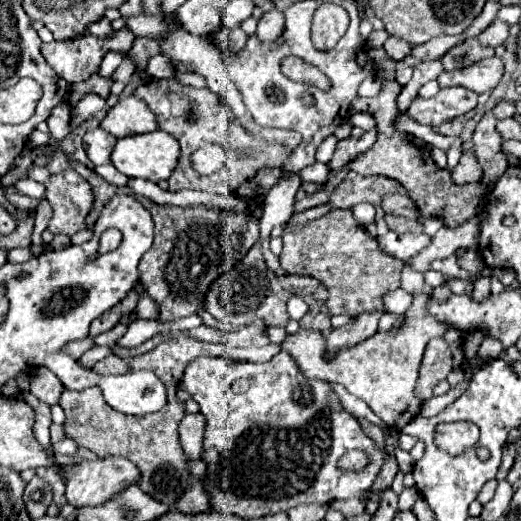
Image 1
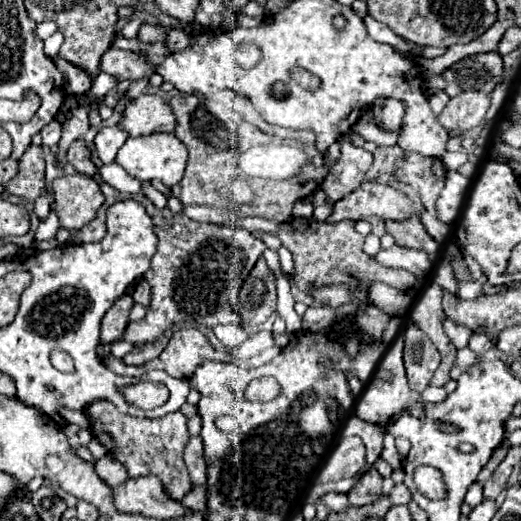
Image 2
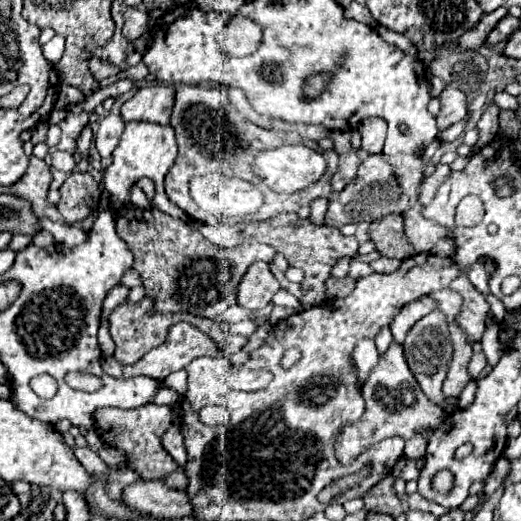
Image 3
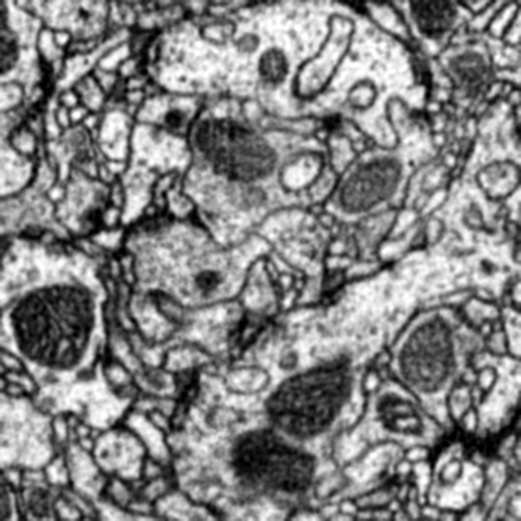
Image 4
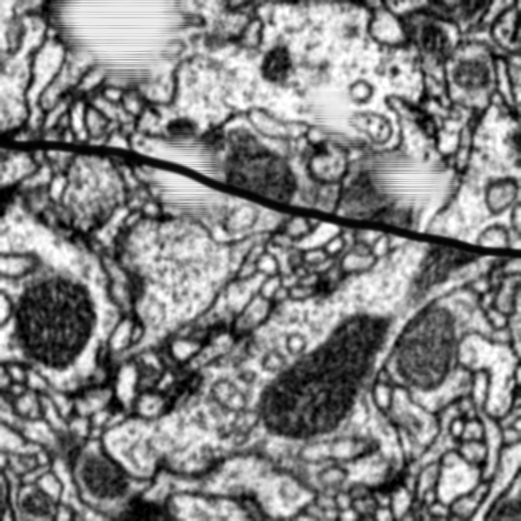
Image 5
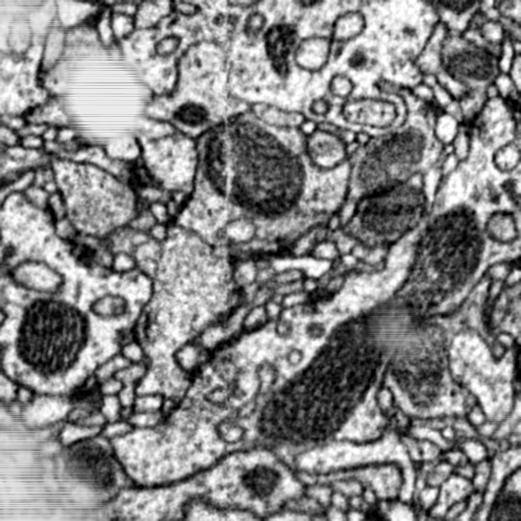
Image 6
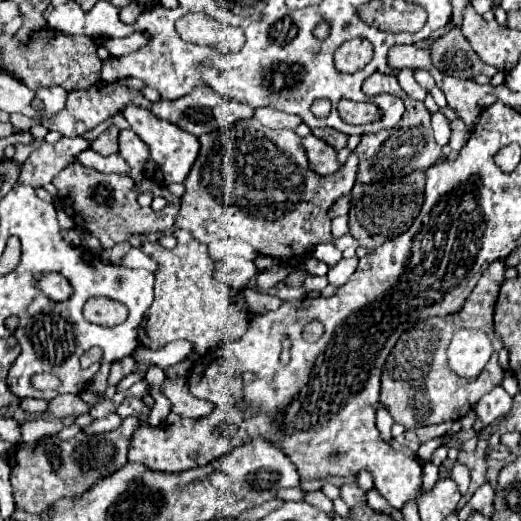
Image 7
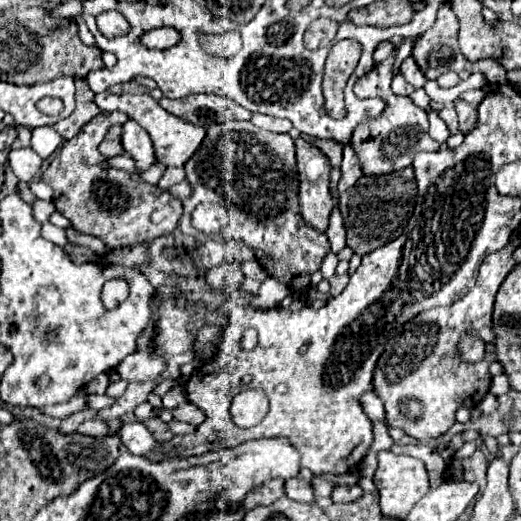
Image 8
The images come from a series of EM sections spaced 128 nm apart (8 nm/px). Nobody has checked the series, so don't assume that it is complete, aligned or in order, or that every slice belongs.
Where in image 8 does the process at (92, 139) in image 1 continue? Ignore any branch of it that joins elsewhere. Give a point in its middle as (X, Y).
(135, 142)

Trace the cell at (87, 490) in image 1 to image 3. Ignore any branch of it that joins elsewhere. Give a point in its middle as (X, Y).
(153, 497)

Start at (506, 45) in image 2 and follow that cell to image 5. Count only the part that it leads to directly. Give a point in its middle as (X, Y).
(505, 30)

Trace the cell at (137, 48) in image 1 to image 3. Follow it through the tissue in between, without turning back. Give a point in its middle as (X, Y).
(101, 71)

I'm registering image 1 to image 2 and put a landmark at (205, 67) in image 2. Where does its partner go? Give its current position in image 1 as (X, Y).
(199, 63)

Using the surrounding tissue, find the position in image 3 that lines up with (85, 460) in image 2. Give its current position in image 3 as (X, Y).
(74, 458)

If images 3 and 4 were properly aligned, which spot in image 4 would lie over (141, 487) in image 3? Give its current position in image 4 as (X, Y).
(145, 489)

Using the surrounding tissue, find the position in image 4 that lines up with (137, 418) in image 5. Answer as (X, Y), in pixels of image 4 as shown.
(136, 425)

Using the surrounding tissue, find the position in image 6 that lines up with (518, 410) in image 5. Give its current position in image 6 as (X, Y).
(517, 418)

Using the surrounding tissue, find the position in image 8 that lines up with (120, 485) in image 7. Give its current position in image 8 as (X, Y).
(112, 490)

